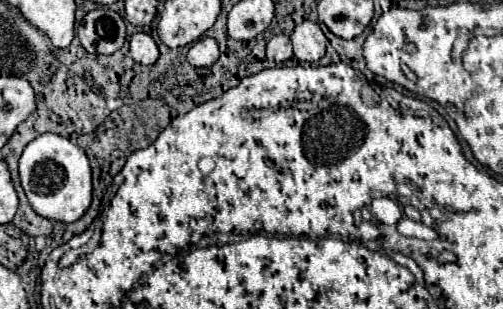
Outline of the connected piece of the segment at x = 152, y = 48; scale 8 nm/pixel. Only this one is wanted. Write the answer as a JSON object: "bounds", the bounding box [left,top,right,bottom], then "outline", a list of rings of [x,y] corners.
{"bounds":[129,32,159,64],"outline":[[[137,32],[131,36],[129,40],[131,44],[131,58],[139,64],[155,64],[157,58],[159,58],[159,48],[157,48],[157,42],[145,34],[145,32]]]}

